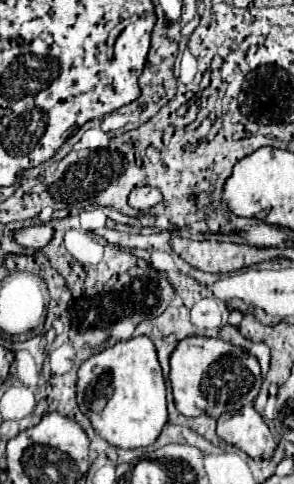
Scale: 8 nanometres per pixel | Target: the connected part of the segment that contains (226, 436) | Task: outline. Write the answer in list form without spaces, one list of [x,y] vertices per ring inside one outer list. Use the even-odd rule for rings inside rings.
[[[245,406],[237,412],[227,412],[217,420],[217,434],[227,442],[243,450],[253,460],[271,458],[277,440],[269,426],[253,406]]]

